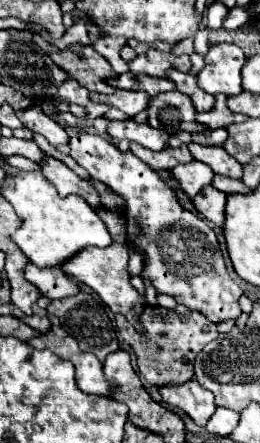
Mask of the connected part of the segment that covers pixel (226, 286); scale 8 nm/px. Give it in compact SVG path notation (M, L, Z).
M80 133L70 139L70 155L100 183L126 201L128 243L146 255L142 279L150 279L156 293L174 297L178 303L200 311L208 321L220 323L240 317L238 299L242 289L230 279L214 231L196 213L182 209L174 189L136 159L130 151L120 153L114 143L100 135Z

